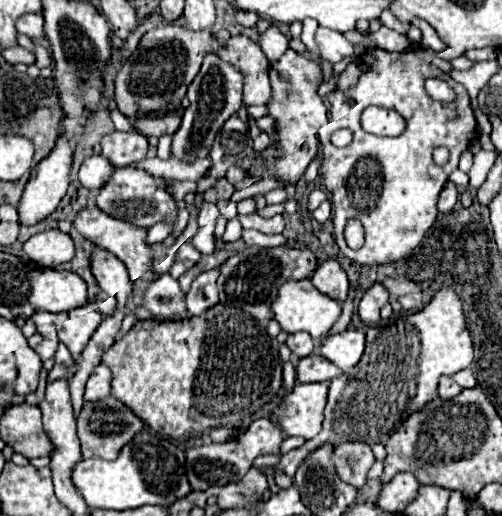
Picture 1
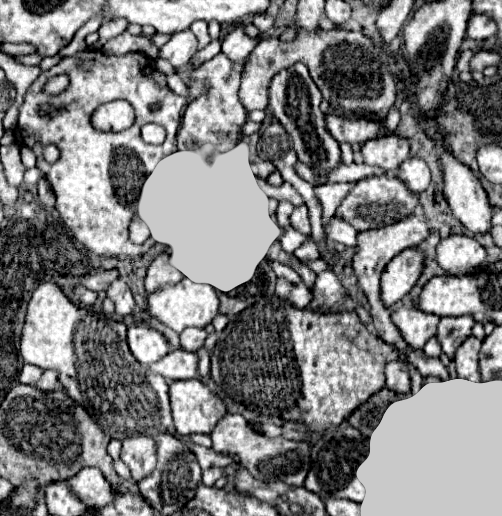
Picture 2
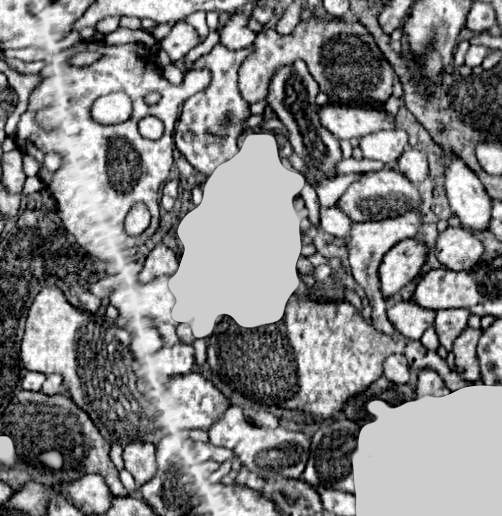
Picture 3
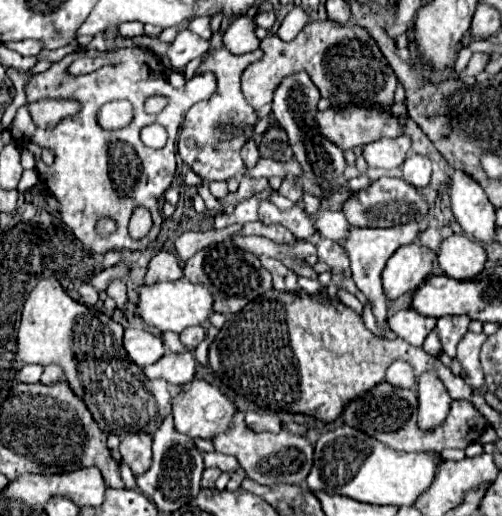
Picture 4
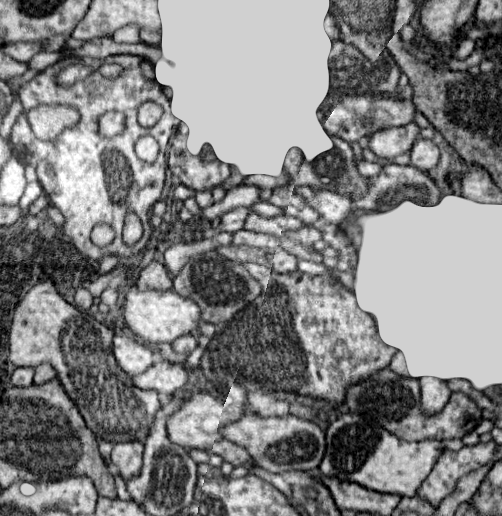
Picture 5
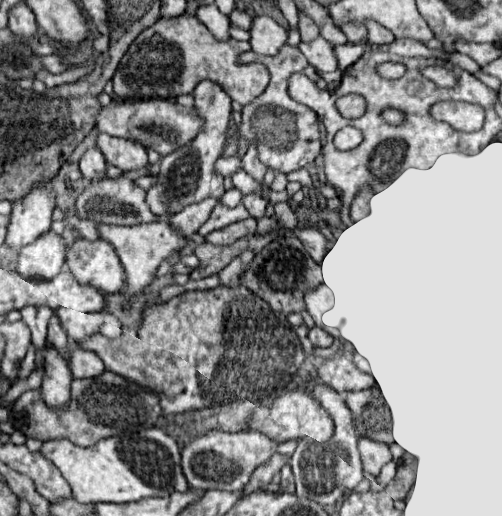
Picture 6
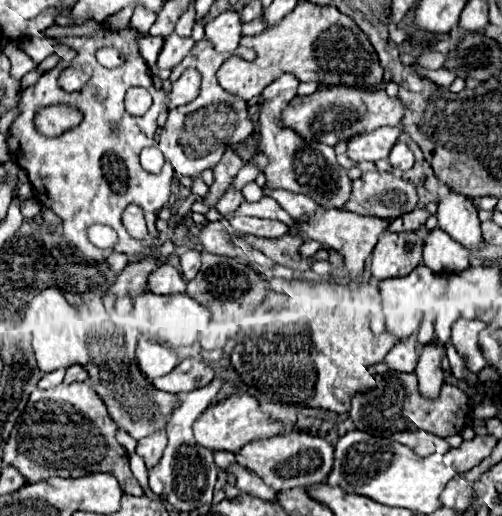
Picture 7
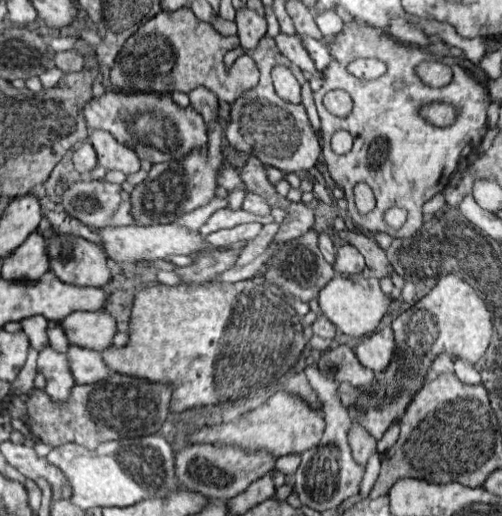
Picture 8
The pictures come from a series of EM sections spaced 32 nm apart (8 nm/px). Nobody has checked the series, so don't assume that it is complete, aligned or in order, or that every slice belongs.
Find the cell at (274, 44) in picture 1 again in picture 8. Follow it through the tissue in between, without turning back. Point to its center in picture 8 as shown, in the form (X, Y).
(250, 26)

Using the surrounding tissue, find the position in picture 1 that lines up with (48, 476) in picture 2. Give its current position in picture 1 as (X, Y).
(446, 480)

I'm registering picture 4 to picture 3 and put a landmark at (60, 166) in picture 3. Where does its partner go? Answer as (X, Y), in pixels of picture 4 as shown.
(56, 160)

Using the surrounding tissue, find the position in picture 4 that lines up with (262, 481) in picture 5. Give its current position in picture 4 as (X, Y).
(252, 494)

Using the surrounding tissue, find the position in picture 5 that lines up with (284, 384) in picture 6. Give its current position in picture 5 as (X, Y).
(222, 388)

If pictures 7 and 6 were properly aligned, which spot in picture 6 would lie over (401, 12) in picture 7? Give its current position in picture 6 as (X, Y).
(93, 18)

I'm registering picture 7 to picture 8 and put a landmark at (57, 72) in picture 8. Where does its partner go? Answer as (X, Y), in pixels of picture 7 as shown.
(435, 73)

